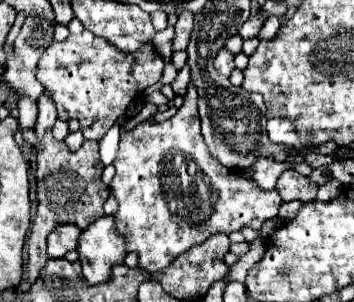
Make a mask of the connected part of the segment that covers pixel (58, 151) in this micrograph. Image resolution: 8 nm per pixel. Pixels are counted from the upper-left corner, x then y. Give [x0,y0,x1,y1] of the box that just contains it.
[26,92,110,286]

